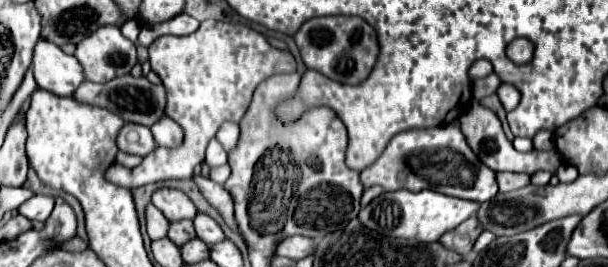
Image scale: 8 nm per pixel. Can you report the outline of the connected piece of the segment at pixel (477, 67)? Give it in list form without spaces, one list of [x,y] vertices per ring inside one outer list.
[[[479,59],[471,65],[469,69],[469,75],[471,79],[479,79],[479,77],[487,77],[489,73],[493,73],[493,65],[487,61],[487,59]]]

